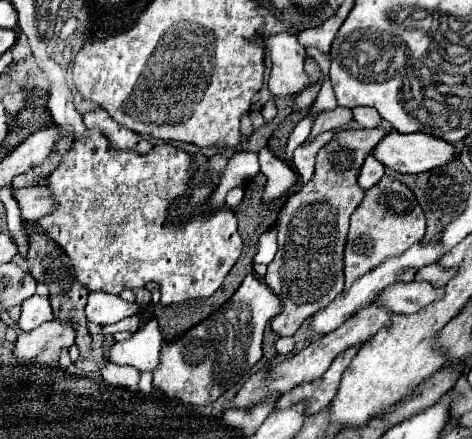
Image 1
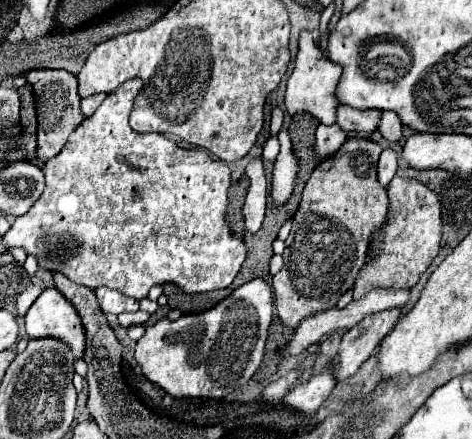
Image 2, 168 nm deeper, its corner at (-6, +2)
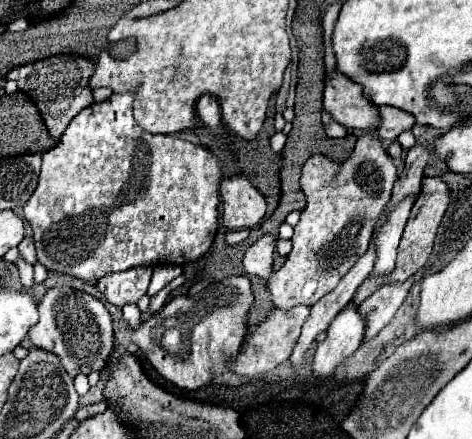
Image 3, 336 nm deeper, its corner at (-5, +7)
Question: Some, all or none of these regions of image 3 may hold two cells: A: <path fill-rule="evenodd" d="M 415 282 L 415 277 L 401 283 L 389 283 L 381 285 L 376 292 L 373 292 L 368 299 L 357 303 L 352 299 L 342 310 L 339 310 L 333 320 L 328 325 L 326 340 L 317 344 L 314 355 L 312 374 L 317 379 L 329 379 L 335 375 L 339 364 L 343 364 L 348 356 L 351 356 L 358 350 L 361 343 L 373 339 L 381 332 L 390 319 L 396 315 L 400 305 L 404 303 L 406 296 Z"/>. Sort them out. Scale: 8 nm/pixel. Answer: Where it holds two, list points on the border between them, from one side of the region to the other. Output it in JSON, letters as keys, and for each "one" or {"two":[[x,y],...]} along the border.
{"A":{"two":[[361,303],[358,310],[366,321],[366,329],[362,335],[363,342]]}}

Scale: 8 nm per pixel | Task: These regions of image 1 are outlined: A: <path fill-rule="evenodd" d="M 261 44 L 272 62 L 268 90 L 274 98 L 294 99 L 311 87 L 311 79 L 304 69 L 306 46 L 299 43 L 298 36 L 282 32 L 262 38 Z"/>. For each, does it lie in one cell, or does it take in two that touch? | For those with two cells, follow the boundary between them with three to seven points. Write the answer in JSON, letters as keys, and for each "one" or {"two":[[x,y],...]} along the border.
{"A":"one"}

